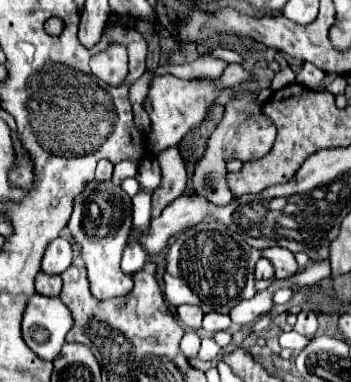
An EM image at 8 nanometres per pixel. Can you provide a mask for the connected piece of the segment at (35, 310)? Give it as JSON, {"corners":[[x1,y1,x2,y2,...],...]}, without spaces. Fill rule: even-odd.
{"corners":[[34,293,22,317,22,337,42,359,52,361,60,355,64,337,72,327,72,315,60,299]]}

